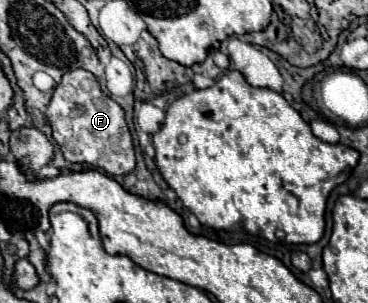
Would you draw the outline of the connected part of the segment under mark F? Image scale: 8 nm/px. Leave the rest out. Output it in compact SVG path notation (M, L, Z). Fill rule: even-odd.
M76 68L62 76L50 98L46 120L52 128L52 138L70 164L88 164L110 176L126 176L134 170L134 144L124 120L124 110L102 92L100 82L92 72Z

